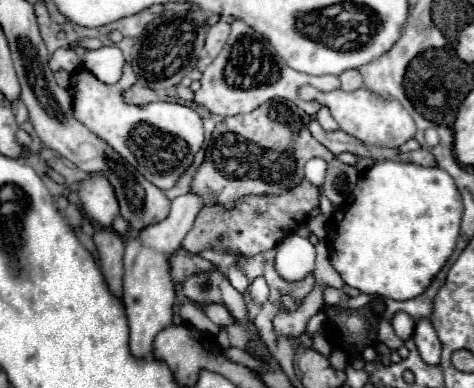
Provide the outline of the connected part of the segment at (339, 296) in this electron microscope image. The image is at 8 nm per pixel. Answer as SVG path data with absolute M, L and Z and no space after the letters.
M325 288L325 290L323 290L323 298L325 298L325 304L329 304L329 306L337 306L337 304L341 304L347 296L345 296L343 292L335 290L335 288Z

